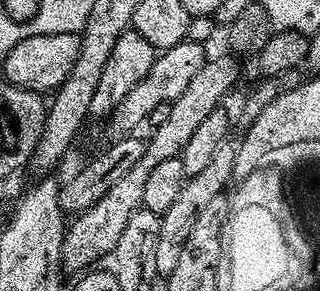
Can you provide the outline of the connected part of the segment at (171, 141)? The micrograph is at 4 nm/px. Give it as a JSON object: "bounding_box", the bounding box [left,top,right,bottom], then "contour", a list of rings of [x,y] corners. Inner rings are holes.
{"bounding_box":[61,53,241,275],"contour":[[[224,53],[218,58],[206,57],[203,68],[195,72],[195,77],[191,84],[187,84],[183,96],[171,102],[171,112],[167,115],[167,121],[156,126],[152,131],[153,135],[148,135],[139,164],[135,164],[135,168],[131,168],[127,176],[115,183],[103,196],[103,200],[99,200],[99,204],[91,204],[91,208],[80,211],[68,223],[61,252],[61,269],[66,275],[80,275],[97,264],[92,262],[99,261],[104,254],[105,257],[112,255],[115,244],[119,244],[119,235],[123,232],[127,220],[131,220],[133,213],[141,206],[143,188],[147,184],[147,176],[151,176],[151,168],[155,168],[155,164],[163,160],[178,157],[187,140],[191,140],[195,128],[199,128],[200,122],[224,103],[221,101],[228,96],[229,89],[236,84],[237,77],[241,74],[241,66],[237,63],[240,61],[232,53]]]}

